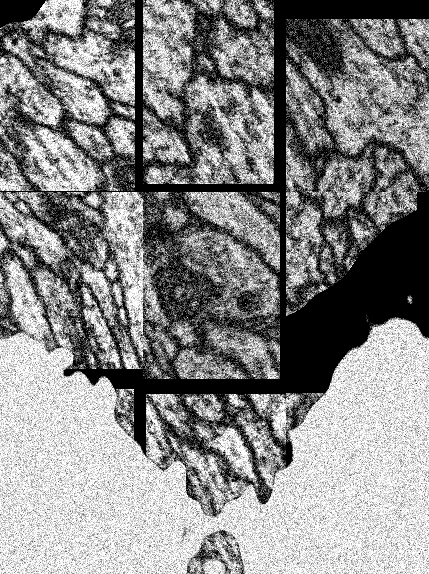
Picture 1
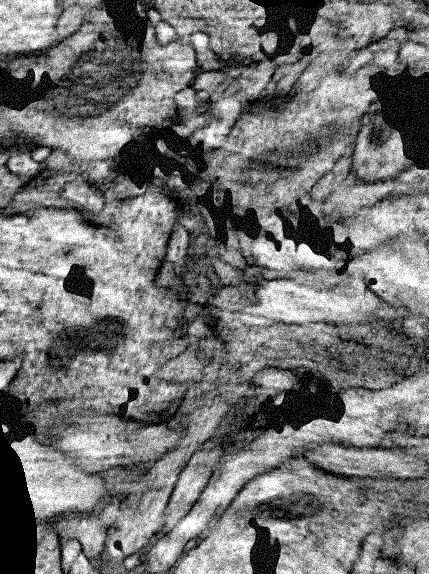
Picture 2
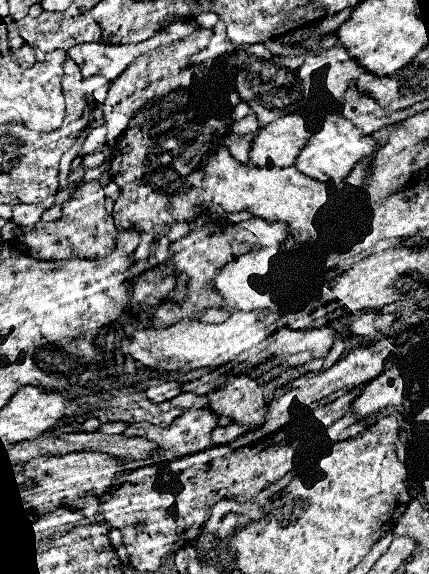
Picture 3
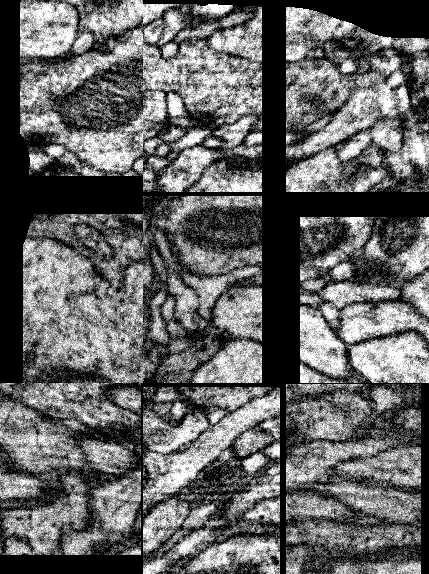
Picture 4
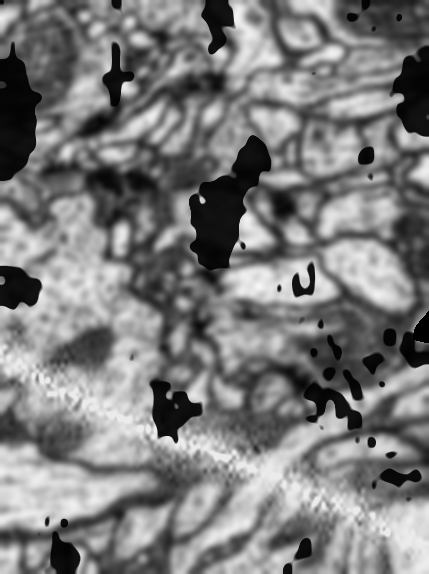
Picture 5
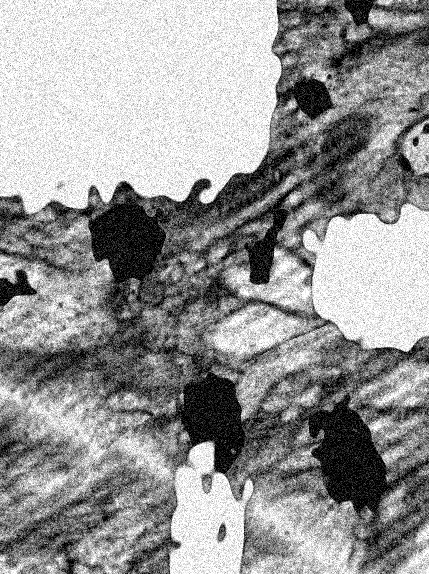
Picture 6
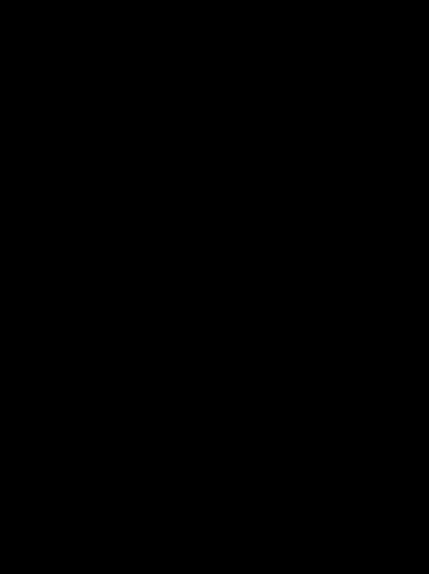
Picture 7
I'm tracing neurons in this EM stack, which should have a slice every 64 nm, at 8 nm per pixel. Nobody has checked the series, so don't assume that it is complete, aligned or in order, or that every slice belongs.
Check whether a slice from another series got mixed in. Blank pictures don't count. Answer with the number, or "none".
1

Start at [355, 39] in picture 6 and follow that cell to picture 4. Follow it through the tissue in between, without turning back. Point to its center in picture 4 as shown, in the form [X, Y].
[423, 72]

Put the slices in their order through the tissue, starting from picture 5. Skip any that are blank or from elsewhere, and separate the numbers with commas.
5, 2, 4, 6, 3

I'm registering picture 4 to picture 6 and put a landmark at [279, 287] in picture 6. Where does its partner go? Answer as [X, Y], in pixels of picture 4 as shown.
[309, 348]

